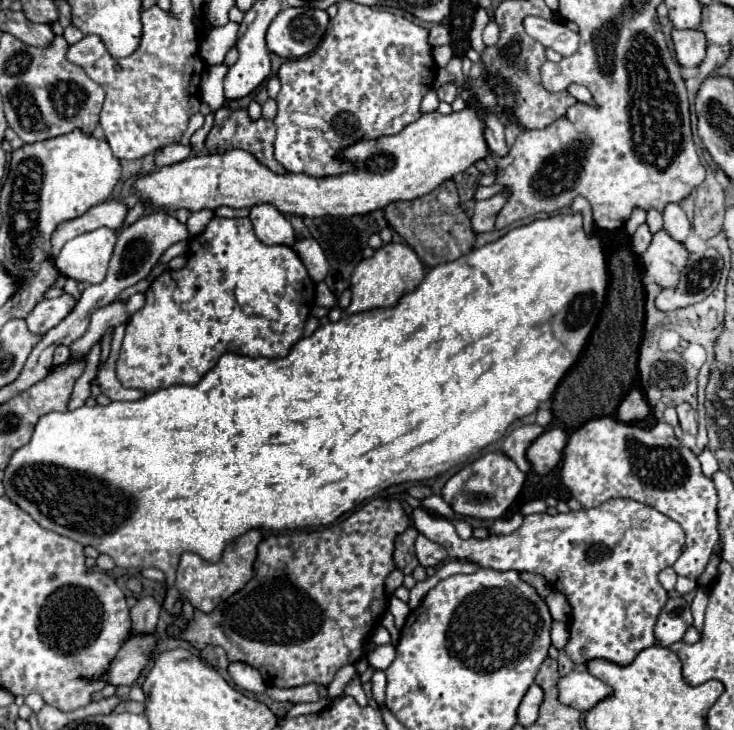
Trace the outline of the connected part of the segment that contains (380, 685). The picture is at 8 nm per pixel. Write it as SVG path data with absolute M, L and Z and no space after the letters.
M376 669L372 675L372 693L374 693L374 699L378 705L384 703L384 691L386 691L386 675L384 675L384 671Z

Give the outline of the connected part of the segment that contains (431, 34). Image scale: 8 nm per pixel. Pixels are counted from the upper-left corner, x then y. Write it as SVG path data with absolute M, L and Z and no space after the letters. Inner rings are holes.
M434 25L434 27L430 27L430 31L428 31L428 43L432 45L432 47L436 47L436 45L446 45L450 41L450 35L448 35L448 29L444 27L444 25Z

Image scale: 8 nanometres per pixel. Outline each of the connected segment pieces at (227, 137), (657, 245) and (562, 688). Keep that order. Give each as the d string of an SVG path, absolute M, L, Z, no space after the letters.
M222 107L216 111L216 121L206 139L206 149L208 149L208 153L226 153L230 149L244 149L244 151L252 153L262 165L272 169L274 173L286 173L286 169L274 157L274 137L276 137L276 127L272 121L268 121L268 119L252 121L244 109Z
M664 229L658 231L641 258L644 275L648 281L658 283L660 287L674 287L680 279L680 273L686 265L688 251L682 243L674 241Z
M576 669L558 681L558 701L578 711L592 709L608 695L612 695L612 689L584 669Z

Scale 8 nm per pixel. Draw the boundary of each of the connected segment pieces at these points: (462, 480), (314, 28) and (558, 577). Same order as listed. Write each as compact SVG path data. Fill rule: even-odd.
M486 453L466 465L462 471L458 471L442 489L444 501L464 517L474 519L488 519L494 521L502 517L502 513L512 505L512 501L518 497L526 475L516 467L512 459L508 459L504 453Z
M286 7L270 23L266 45L284 59L298 59L320 45L328 21L328 13L322 9Z
M608 499L606 503L590 509L570 511L566 515L536 513L524 517L520 529L510 535L488 535L486 539L460 539L454 525L448 519L432 519L422 509L414 509L414 525L430 541L446 547L452 559L464 559L480 567L490 567L496 571L530 571L540 573L554 589L566 595L572 607L570 619L570 641L564 651L576 665L584 665L590 659L608 659L618 665L628 665L634 657L656 643L654 623L660 609L668 601L668 593L658 581L658 573L664 567L674 565L684 547L684 529L674 519L662 515L654 507L632 499Z

